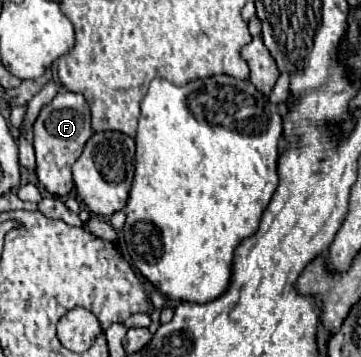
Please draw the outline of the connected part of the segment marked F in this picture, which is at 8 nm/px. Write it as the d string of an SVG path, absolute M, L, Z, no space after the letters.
M59 92L37 116L33 122L33 146L37 156L37 178L41 186L53 196L67 196L73 188L71 164L81 156L83 146L93 136L91 130L91 114L89 104L81 94L75 92Z

